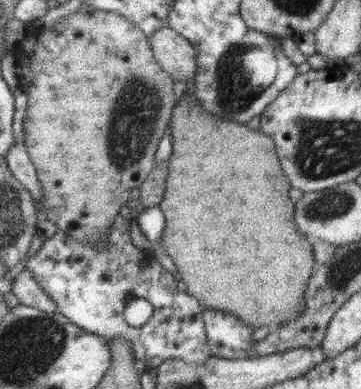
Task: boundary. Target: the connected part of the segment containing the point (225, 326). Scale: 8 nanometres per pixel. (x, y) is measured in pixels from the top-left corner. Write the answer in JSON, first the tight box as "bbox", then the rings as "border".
{"bbox":[202,309,254,359],"border":[[[205,309],[202,320],[211,356],[227,359],[247,358],[252,345],[254,327],[221,310]]]}

